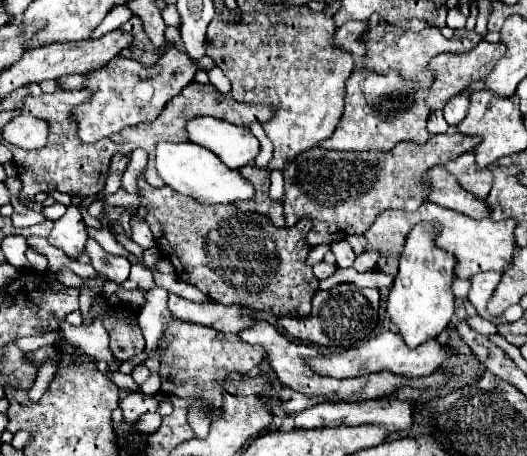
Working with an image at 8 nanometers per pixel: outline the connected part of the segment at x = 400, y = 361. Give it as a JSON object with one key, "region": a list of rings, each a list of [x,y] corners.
{"region":[[[386,331],[386,333],[380,333],[378,337],[374,337],[372,341],[366,341],[364,345],[354,347],[352,351],[316,357],[316,359],[310,359],[308,365],[320,375],[328,375],[328,377],[336,377],[336,379],[370,375],[370,373],[376,373],[376,371],[382,371],[382,369],[388,369],[396,375],[420,377],[420,375],[432,375],[434,371],[438,371],[442,361],[446,359],[448,351],[450,349],[446,345],[440,345],[438,341],[426,341],[424,345],[418,345],[416,349],[408,349],[408,345],[404,345],[404,341],[400,341],[398,333]]]}

